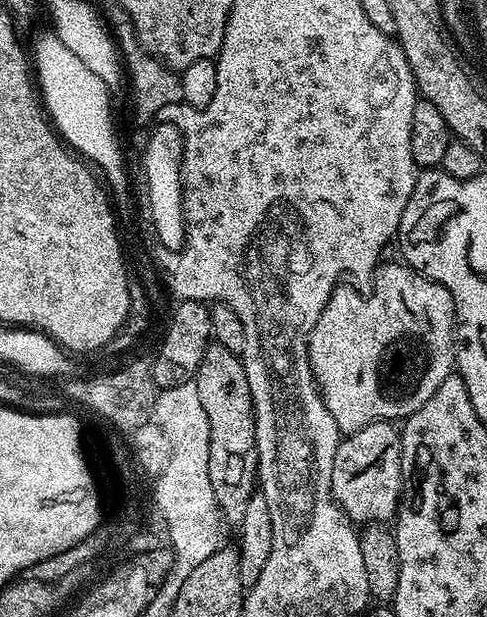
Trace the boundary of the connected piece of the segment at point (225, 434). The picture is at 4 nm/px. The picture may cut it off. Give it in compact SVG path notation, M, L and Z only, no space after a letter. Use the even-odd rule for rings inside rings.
M212 341L201 357L193 381L197 388L197 396L201 399L201 408L205 408L205 416L209 416L209 484L213 484L213 496L220 511L226 517L228 514L232 520L238 520L245 512L245 504L249 504L249 500L257 492L259 473L259 457L255 447L255 413L243 359L240 355L229 352L229 348L225 348L219 342Z

